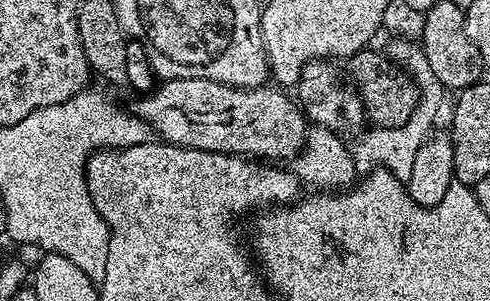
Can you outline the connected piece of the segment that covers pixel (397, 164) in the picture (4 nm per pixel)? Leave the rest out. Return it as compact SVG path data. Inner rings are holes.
M414 80L417 89L420 92L419 102L415 106L415 111L411 117L403 124L397 127L370 127L364 131L357 139L357 144L353 144L351 151L353 161L358 175L369 175L381 167L386 171L395 174L397 180L407 182L411 176L412 163L419 152L419 146L425 144L428 139L427 133L433 126L435 118L443 104L447 90L436 80Z

